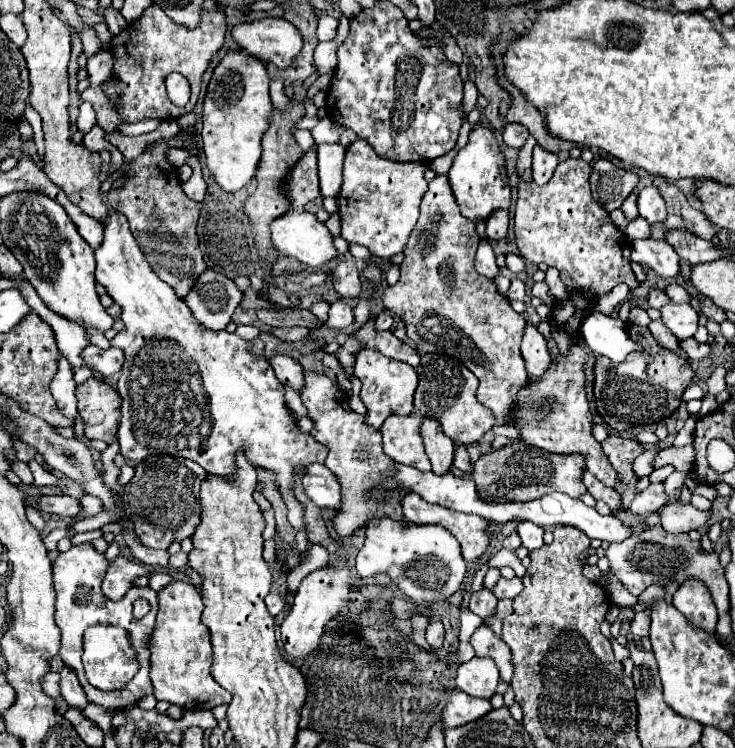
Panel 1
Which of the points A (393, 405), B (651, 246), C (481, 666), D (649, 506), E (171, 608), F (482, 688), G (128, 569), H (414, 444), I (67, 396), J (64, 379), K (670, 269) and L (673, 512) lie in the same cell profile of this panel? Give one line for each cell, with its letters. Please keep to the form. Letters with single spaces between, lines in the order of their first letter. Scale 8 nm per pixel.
A
B K
C F
D
E
G
H
I J
L

